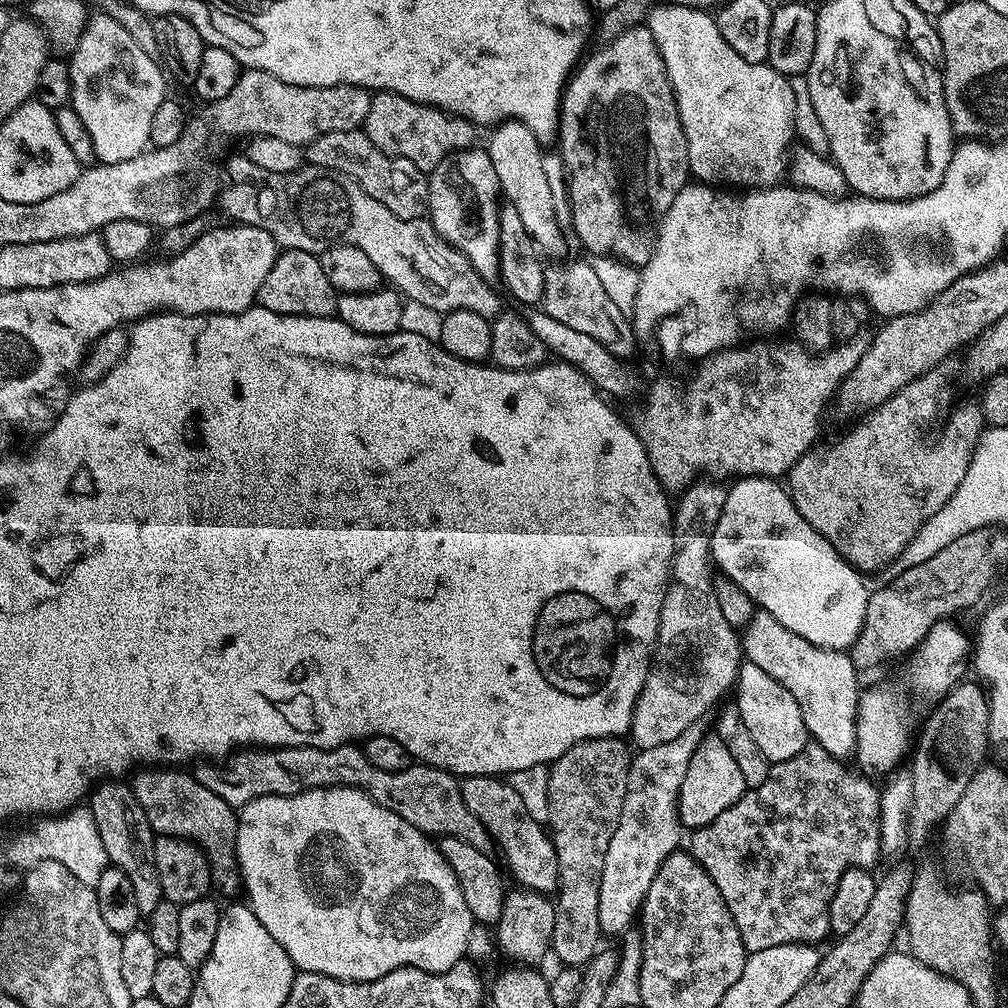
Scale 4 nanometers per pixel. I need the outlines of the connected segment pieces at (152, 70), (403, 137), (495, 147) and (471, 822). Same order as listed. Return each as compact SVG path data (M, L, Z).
M99 10L89 15L88 24L67 65L69 81L72 83L70 107L82 120L82 126L86 126L86 130L90 132L90 142L94 144L97 161L101 164L126 162L145 151L149 147L150 118L154 118L154 110L158 110L158 106L166 98L166 76L161 65L138 47L125 27Z
M376 92L370 102L370 114L366 114L362 130L378 150L382 150L388 156L406 158L420 167L425 174L431 173L432 169L442 162L451 152L461 152L463 148L473 147L477 129L473 121L466 120L462 116L449 114L440 108L433 108L431 104L419 104L410 98L406 98L397 92Z
M513 119L501 120L489 132L492 133L488 136L486 151L490 154L490 162L494 162L494 174L498 174L503 199L512 204L514 210L518 210L522 226L526 226L541 253L549 252L552 258L563 257L564 236L560 233L560 224L556 221L556 204L552 201L554 184L542 168L545 153L536 139L536 133L531 132L520 120Z
M355 743L343 744L337 748L265 748L263 746L248 746L243 750L237 750L223 762L204 762L200 769L194 772L196 780L206 786L206 790L214 790L222 802L226 802L231 808L241 809L250 802L254 802L263 796L293 796L302 794L306 790L315 788L361 788L374 802L394 810L398 818L406 818L410 826L427 834L432 838L441 836L453 836L462 842L466 842L475 848L487 849L490 844L488 831L484 824L466 806L462 800L460 780L445 768L433 768L431 764L413 763L406 770L391 772L390 770L378 770L364 756L363 747Z

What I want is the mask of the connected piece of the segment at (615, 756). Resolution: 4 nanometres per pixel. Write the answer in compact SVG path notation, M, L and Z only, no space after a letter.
M615 736L583 740L548 768L548 823L558 858L560 883L554 896L556 917L550 952L564 966L583 966L602 944L598 926L598 890L610 838L618 830L628 785L629 745Z

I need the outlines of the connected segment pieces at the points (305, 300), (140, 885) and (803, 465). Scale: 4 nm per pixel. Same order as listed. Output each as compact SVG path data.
M286 248L277 255L274 266L270 266L270 274L266 274L256 295L256 304L283 316L335 317L337 295L336 288L330 286L330 278L326 278L322 270L317 253Z
M116 778L97 783L86 800L86 807L94 814L94 823L98 825L98 834L102 834L102 846L106 846L109 865L115 866L130 878L134 885L134 898L138 902L141 917L154 914L158 902L164 899L162 882L158 882L158 866L154 866L154 842L156 836L150 822L134 798L131 787Z
M943 367L931 368L926 374L922 374L914 382L910 382L906 386L902 386L902 390L890 397L886 402L882 402L878 407L871 409L867 414L859 417L860 424L856 424L848 433L845 434L841 440L836 440L824 453L819 456L816 450L809 450L797 460L796 465L786 473L786 487L789 496L792 497L794 506L798 510L798 514L809 524L814 531L826 537L832 545L835 546L836 551L852 565L853 568L859 570L861 573L869 574L868 572L876 572L887 569L888 565L893 560L898 558L898 554L902 554L902 550L906 550L916 532L922 525L928 521L934 514L938 514L938 510L942 510L942 506L946 506L946 502L950 502L950 498L954 494L954 490L958 490L958 486L962 482L962 478L966 476L966 470L972 461L972 455L976 449L976 443L980 440L980 434L986 427L983 412L980 411L979 403L972 402L972 404L960 404L948 416L948 421L944 424L944 429L937 434L936 437L924 436L923 428L927 424L932 424L940 416L940 411L951 402L952 396L948 393L948 376L944 373Z

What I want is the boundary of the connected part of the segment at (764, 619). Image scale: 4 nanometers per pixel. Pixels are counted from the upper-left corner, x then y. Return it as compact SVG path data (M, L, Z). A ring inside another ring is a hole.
M757 611L742 628L742 656L758 670L766 670L774 682L786 686L802 710L808 735L830 755L851 757L856 751L856 707L861 685L856 685L858 670L847 651L831 652L814 646L804 638L786 630L769 612Z

